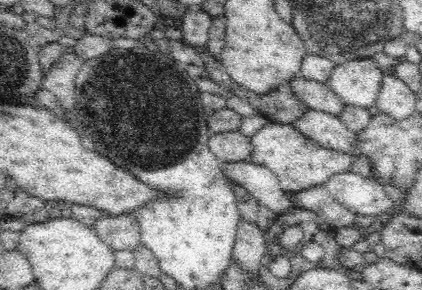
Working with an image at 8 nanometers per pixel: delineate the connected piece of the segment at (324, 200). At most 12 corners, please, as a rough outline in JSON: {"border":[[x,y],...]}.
{"border":[[323,185],[286,192],[293,206],[336,229],[355,223]]}

